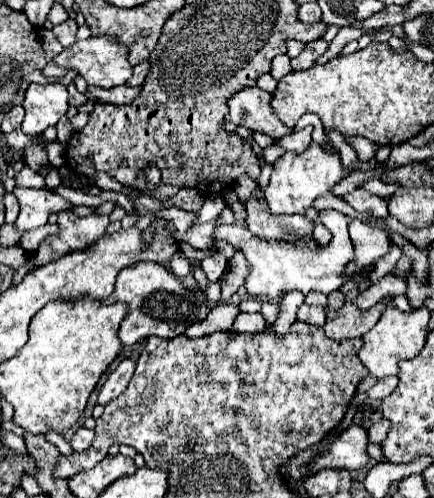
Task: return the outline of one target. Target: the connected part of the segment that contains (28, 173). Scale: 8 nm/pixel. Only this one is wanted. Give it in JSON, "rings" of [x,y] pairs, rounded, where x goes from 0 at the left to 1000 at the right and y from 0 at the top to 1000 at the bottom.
{"rings":[[[65,331],[37,351],[37,371],[41,376],[101,376],[106,380],[101,355],[92,347],[78,347]]]}

